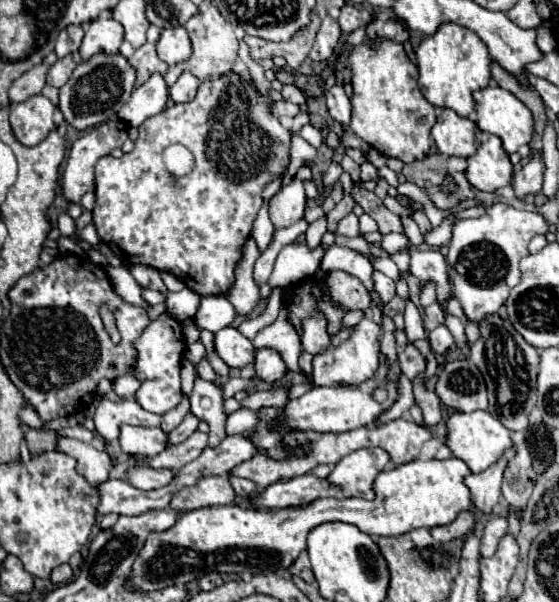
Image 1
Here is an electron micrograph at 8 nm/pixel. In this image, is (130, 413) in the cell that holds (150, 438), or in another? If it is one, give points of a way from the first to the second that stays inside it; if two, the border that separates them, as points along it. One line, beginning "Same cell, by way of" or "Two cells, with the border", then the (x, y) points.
Two cells, with the border (118, 439), (118, 434), (120, 433), (121, 425), (124, 424), (150, 428), (160, 427)

